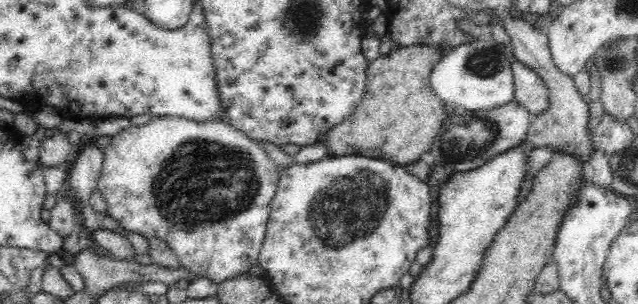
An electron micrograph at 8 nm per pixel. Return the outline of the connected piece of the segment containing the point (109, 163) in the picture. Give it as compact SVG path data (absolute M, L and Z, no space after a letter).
M154 117L143 126L132 125L131 128L123 130L113 136L110 144L104 148L104 161L101 174L99 174L96 190L102 194L106 200L106 215L110 216L119 224L120 233L139 234L143 238L156 238L167 243L171 250L179 257L181 266L185 269L196 272L199 276L212 280L215 284L233 280L241 274L246 274L247 270L259 262L259 254L263 246L269 224L271 212L271 200L277 193L280 168L271 160L267 151L255 141L247 138L242 132L231 127L227 122L212 121L197 123L178 117Z

